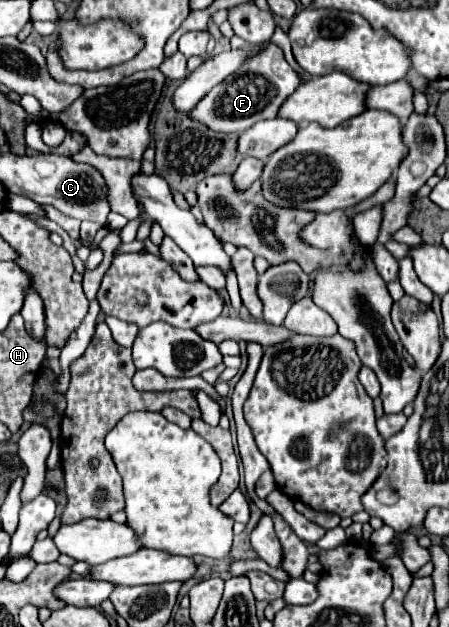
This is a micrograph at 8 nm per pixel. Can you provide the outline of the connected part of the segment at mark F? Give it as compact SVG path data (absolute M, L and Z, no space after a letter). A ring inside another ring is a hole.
M267 45L259 55L247 59L233 75L211 89L191 111L191 119L201 121L213 131L243 133L251 125L263 119L275 119L283 101L301 85L297 71L287 63L283 51L277 45Z

